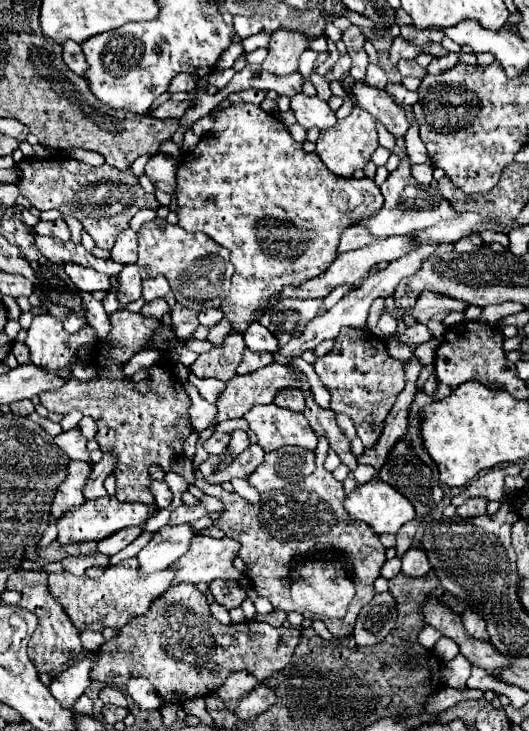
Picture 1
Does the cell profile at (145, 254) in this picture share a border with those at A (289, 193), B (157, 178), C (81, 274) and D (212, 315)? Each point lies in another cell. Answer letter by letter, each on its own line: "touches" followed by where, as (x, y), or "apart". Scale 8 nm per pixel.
A: touches (218, 245)
B: apart
C: apart
D: touches (209, 306)

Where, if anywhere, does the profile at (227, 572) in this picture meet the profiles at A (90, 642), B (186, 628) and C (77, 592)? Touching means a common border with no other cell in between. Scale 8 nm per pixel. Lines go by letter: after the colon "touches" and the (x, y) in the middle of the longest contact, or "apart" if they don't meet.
A: apart
B: touches (183, 582)
C: touches (174, 574)

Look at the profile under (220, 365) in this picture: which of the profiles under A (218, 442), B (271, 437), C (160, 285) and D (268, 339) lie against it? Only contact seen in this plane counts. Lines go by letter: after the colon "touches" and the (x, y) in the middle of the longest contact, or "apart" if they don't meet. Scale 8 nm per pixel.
A: apart
B: apart
C: apart
D: touches (244, 341)

